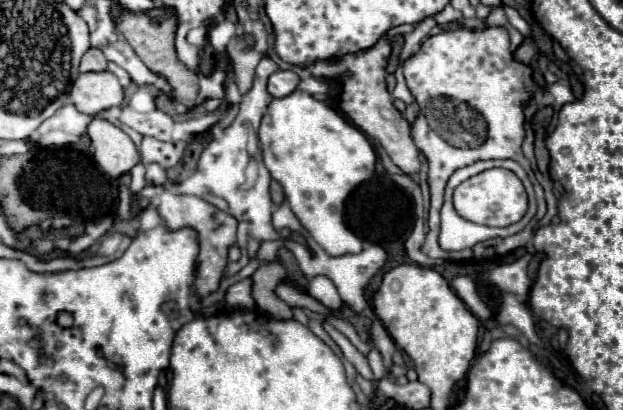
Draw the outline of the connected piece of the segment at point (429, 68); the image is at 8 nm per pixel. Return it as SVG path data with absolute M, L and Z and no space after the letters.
M486 27L478 31L448 31L428 37L420 51L404 61L404 77L414 99L420 105L418 119L412 125L412 137L416 147L430 163L430 203L427 226L430 231L422 245L428 257L440 257L450 261L462 259L490 259L506 255L518 247L524 247L534 233L534 225L506 239L490 239L474 245L472 249L448 253L438 245L440 233L440 209L444 203L444 187L456 169L462 169L480 159L514 159L528 173L530 163L524 157L520 145L524 141L524 101L532 95L532 71L524 63L516 63L510 53L510 41L506 29Z

